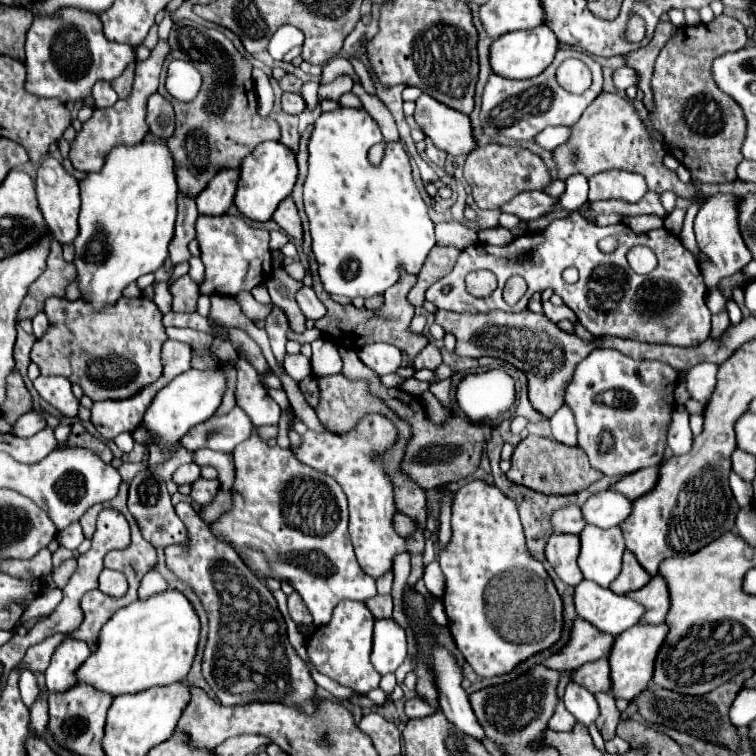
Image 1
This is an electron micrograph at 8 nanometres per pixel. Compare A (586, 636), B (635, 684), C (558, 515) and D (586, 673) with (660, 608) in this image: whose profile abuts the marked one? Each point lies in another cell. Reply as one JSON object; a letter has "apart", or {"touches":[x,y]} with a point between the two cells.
{"A":"apart","B":{"touches":[652,624]},"C":"apart","D":"apart"}

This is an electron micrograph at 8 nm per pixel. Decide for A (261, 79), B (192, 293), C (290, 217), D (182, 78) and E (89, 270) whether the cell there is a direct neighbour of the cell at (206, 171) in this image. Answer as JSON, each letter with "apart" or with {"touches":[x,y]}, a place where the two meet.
{"A":{"touches":[257,96]},"B":"apart","C":"apart","D":{"touches":[200,85]},"E":{"touches":[173,165]}}

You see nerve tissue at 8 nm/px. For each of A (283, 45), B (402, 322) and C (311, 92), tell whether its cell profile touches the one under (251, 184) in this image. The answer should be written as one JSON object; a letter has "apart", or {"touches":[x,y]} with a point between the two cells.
{"A":"apart","B":{"touches":[293,187]},"C":"apart"}

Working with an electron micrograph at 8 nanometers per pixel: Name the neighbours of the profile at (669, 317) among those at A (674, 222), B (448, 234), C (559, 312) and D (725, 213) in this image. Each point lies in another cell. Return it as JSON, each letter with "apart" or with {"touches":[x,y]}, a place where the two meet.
{"A":{"touches":[670,231]},"B":{"touches":[469,245]},"C":{"touches":[573,311]},"D":{"touches":[703,280]}}

